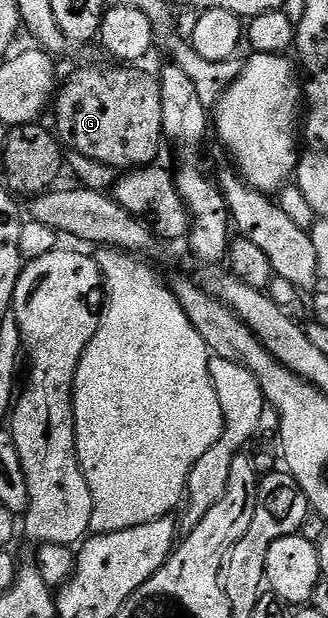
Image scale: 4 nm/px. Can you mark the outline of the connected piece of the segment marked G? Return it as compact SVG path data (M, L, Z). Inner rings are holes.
M115 65L112 71L83 67L62 80L53 99L53 127L74 154L116 169L150 167L158 160L159 146L165 143L161 85L154 74L139 70L135 65Z

